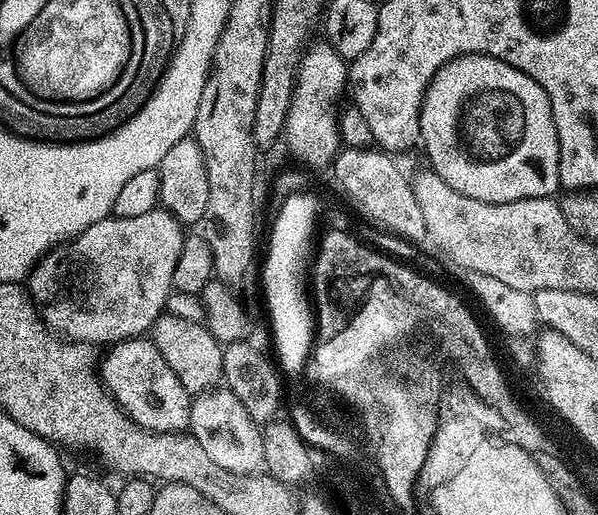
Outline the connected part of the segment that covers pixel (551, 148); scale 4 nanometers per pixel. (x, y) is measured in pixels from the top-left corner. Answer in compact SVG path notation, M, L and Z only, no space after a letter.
M468 53L466 57L456 57L447 65L442 65L437 75L427 85L427 93L423 96L423 105L419 109L419 136L421 138L421 149L427 152L430 168L435 170L449 187L461 191L461 195L469 195L478 201L489 203L509 203L520 201L530 197L550 197L560 192L559 183L559 140L551 114L551 104L547 98L547 92L540 87L529 75L517 71L504 61L498 61L495 57L486 57L480 53Z

